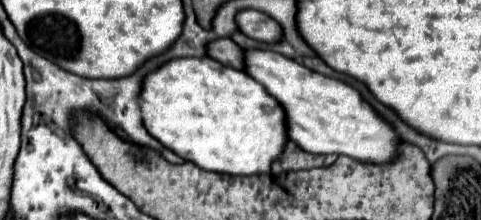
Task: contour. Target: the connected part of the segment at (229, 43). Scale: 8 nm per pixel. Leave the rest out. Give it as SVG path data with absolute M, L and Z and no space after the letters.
M220 38L218 42L210 42L208 56L236 70L244 70L246 66L246 50L240 48L232 38Z

